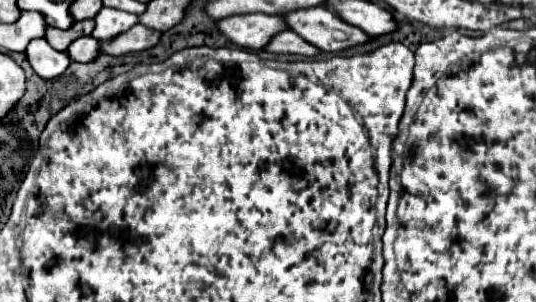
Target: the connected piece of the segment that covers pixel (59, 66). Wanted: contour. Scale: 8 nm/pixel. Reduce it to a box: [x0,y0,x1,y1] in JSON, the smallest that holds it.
[25,40,71,80]

